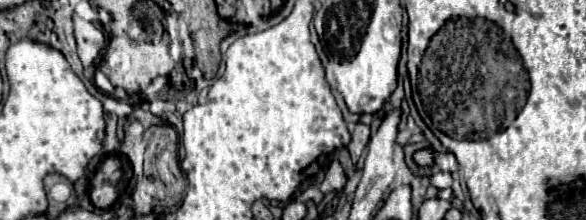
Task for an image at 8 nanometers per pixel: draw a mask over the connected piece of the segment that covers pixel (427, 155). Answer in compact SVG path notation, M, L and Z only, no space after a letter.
M424 147L414 153L414 161L420 167L432 167L436 163L436 151L432 147Z

